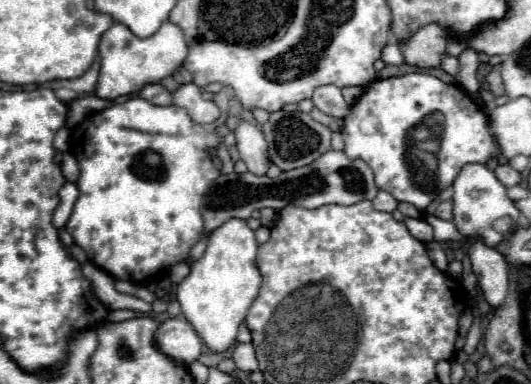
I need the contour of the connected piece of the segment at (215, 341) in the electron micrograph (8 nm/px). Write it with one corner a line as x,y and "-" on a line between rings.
227,220
209,236
207,250
201,260
191,264
191,274
175,288
175,296
183,316
193,324
205,346
219,354
237,338
239,324
245,322
247,310
257,298
261,274
257,268
257,240
245,220

